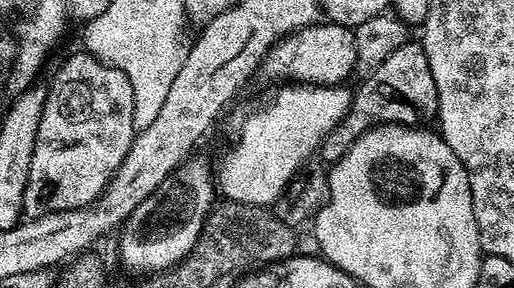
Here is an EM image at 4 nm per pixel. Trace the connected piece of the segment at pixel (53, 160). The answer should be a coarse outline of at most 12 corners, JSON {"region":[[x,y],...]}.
{"region":[[88,52],[47,86],[29,220],[93,203],[135,137],[131,80]]}

